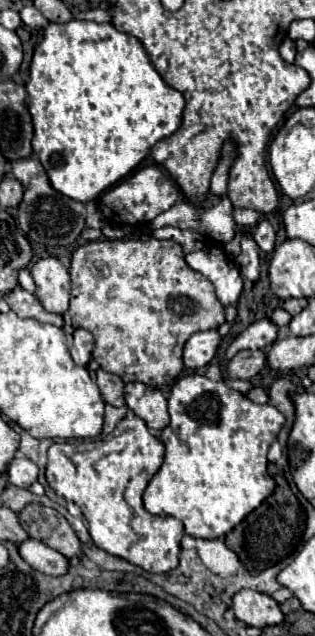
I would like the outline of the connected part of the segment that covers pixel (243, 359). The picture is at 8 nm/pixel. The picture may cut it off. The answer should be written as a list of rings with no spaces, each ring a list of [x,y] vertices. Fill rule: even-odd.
[[[244,350],[238,352],[232,360],[226,364],[226,378],[240,378],[240,380],[250,380],[256,374],[262,372],[266,364],[266,352],[264,350]]]

